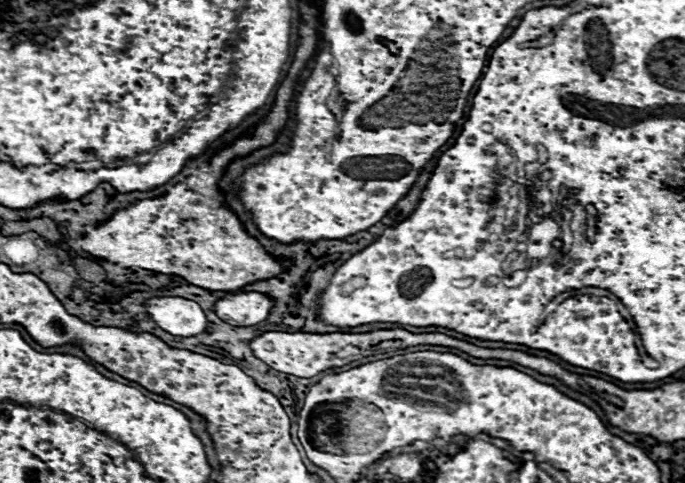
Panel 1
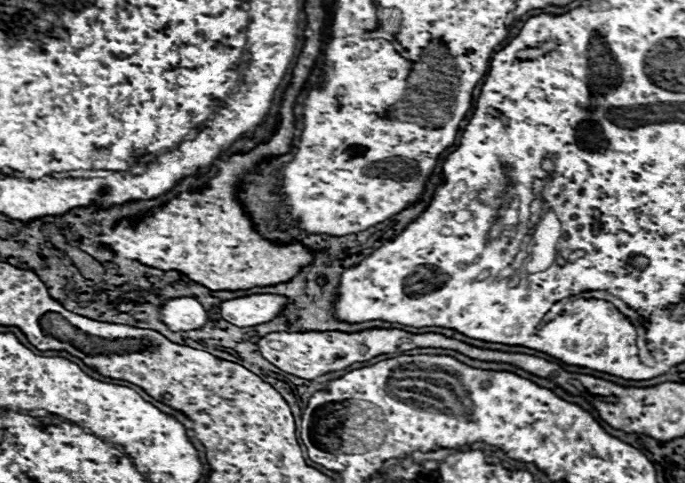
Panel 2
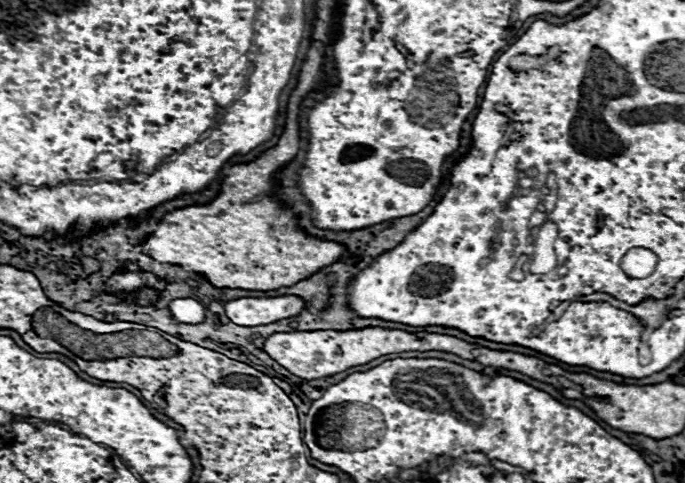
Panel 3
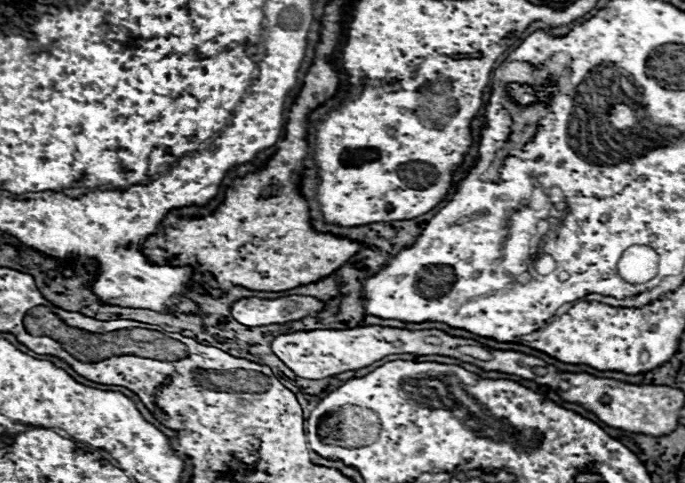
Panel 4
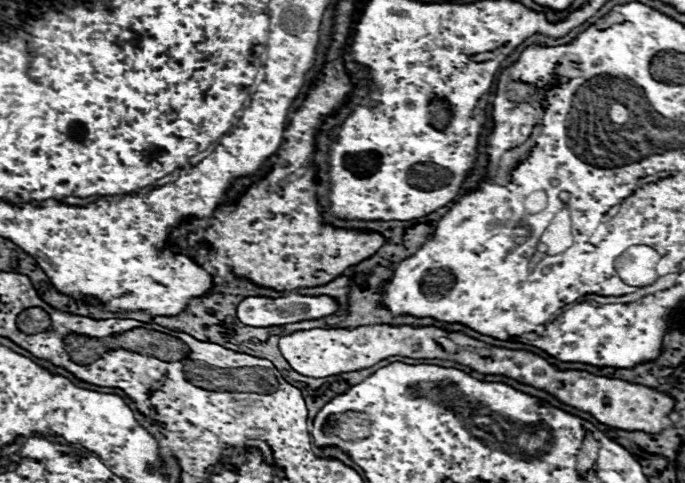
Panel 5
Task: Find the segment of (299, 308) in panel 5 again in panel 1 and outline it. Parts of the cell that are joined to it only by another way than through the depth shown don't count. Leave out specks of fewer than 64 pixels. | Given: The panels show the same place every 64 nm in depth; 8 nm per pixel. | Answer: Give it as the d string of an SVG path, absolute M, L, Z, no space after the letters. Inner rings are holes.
M228 292L216 302L214 312L230 326L254 326L268 318L274 300L260 292Z

